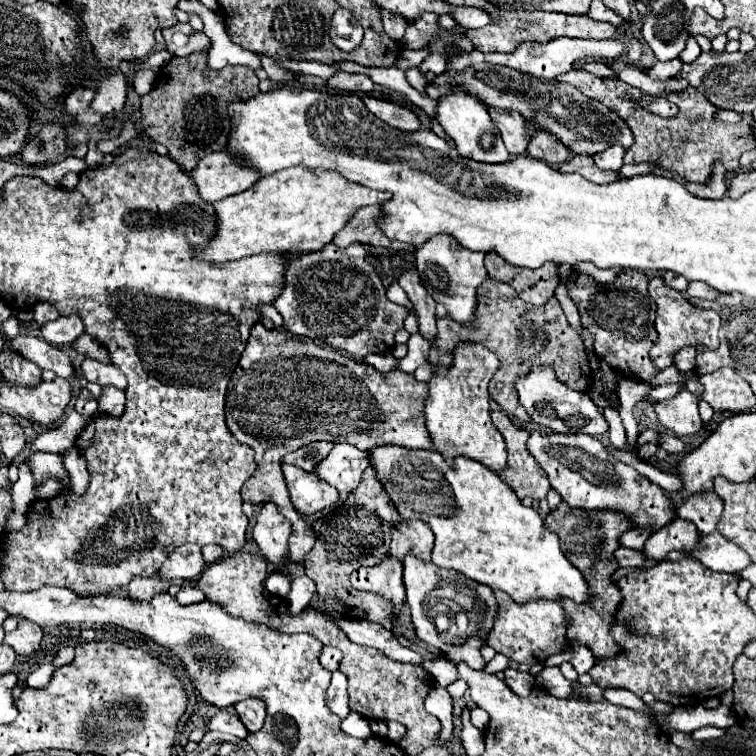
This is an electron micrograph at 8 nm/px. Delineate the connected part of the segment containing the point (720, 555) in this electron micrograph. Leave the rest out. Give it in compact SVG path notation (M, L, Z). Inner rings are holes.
M720 532L702 536L700 546L690 554L692 558L700 560L704 566L708 566L714 572L740 574L744 568L752 564L752 560L748 560L748 554L736 548L736 544L732 544L724 536L720 536Z

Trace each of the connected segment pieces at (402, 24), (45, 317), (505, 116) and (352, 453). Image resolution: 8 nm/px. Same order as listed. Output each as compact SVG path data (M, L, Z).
M380 8L380 20L382 20L382 26L384 26L384 32L392 38L392 40L400 40L404 36L404 30L408 26L408 22L396 14L396 12L390 12L390 10L384 10Z
M38 304L34 310L34 322L38 324L38 326L44 326L46 322L50 322L50 320L56 320L60 314L50 306L50 304Z
M488 108L488 114L492 116L492 122L502 134L502 140L510 154L522 154L526 152L530 132L524 128L524 118L518 112L508 112L502 108Z
M334 444L332 452L324 458L324 462L316 464L314 474L334 486L338 492L352 492L362 472L370 466L366 452L352 448L350 444Z

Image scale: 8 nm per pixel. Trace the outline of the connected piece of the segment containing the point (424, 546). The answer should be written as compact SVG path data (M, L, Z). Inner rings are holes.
M400 520L400 524L392 530L390 552L398 560L402 560L408 552L412 552L412 556L420 556L420 560L430 560L432 548L432 530L420 520Z

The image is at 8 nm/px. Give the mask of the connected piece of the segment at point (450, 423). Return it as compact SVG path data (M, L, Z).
M458 342L448 350L450 364L434 366L428 382L428 398L424 400L426 428L434 440L434 448L452 464L456 456L468 456L482 462L486 468L500 472L506 466L506 444L490 420L488 382L500 362L494 352L476 342Z

